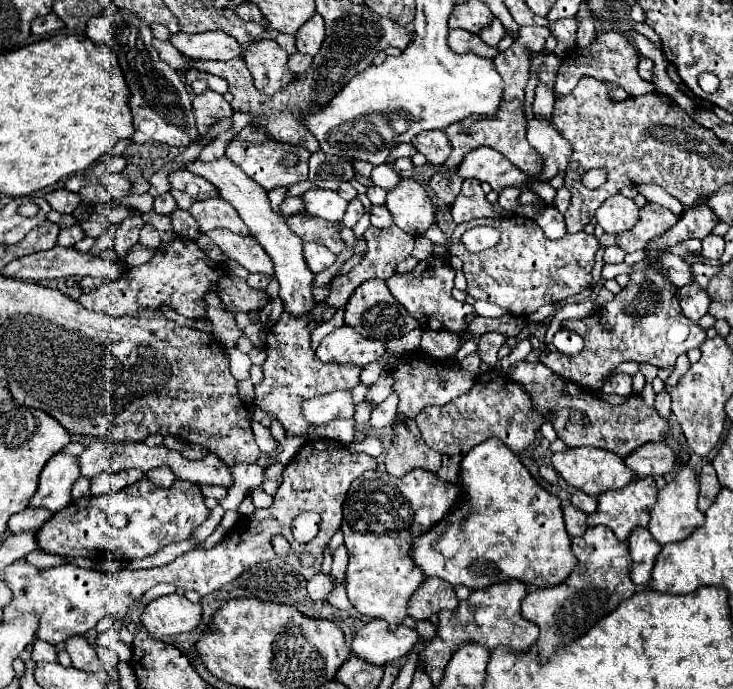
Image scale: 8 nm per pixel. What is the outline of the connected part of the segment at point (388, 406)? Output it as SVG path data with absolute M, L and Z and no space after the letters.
M390 394L378 408L372 410L370 428L372 430L382 430L382 428L390 426L394 422L394 416L396 416L396 398L394 398L394 394Z

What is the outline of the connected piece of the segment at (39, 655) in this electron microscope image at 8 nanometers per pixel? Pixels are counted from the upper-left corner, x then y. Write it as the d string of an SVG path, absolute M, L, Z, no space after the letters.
M36 640L34 650L32 650L32 660L34 662L58 662L58 650L56 646L44 640Z

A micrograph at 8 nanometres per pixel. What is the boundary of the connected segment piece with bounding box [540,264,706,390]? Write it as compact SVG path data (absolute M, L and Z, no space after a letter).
M648 264L644 270L632 272L630 282L614 296L612 302L586 318L564 320L562 328L582 336L584 348L576 356L552 352L548 356L540 356L540 362L552 368L552 372L570 378L588 390L600 390L602 378L622 362L632 360L638 364L668 368L676 364L680 354L700 348L706 340L706 330L682 314L678 288L668 282L666 276L656 276L656 264Z

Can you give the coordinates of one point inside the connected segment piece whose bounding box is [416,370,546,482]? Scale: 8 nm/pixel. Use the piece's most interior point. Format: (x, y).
(497, 407)

